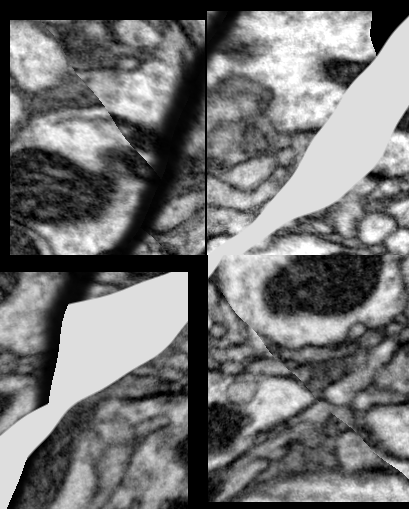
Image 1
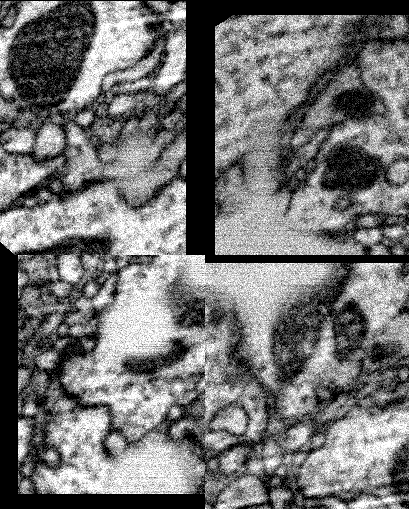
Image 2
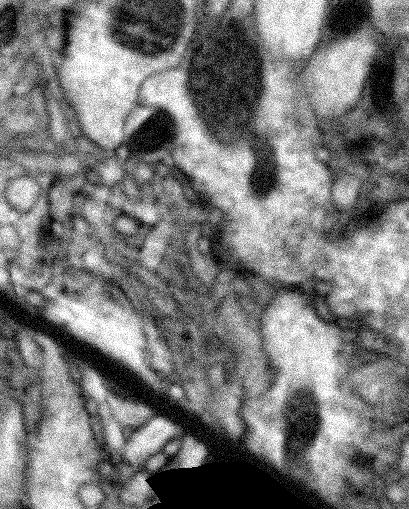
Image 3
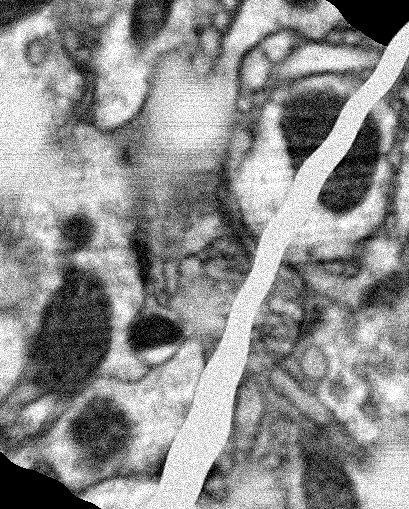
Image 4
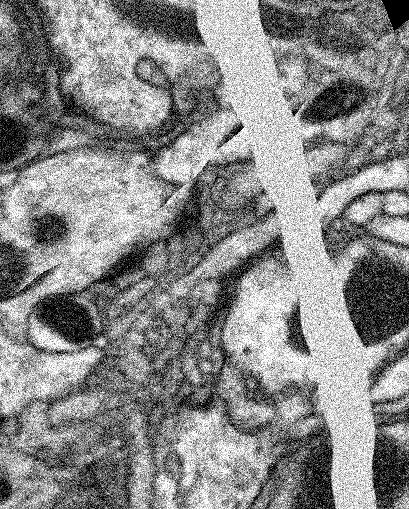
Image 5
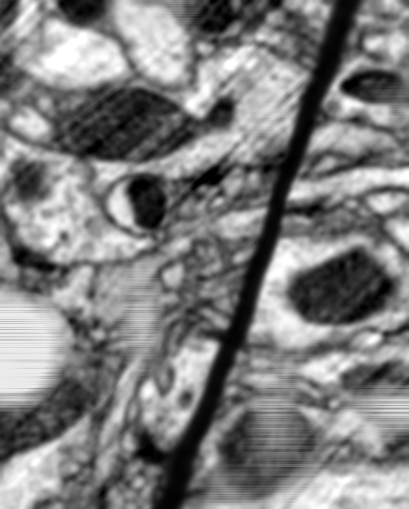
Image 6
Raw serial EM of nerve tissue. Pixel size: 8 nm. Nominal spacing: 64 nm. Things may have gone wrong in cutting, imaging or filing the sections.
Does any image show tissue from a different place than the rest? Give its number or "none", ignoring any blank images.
none

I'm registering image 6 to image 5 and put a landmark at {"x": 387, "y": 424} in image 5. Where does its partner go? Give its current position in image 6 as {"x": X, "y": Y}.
{"x": 303, "y": 404}

